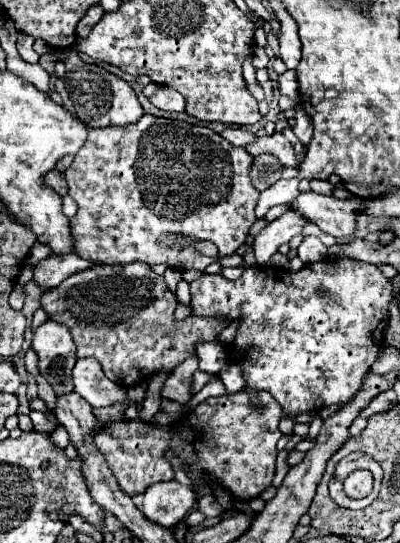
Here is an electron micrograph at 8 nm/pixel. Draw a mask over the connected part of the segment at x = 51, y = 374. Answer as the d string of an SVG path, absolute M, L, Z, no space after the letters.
M48 319L34 331L32 349L38 355L38 369L52 385L54 393L72 393L72 367L76 363L76 345L70 337L70 331L64 325Z

